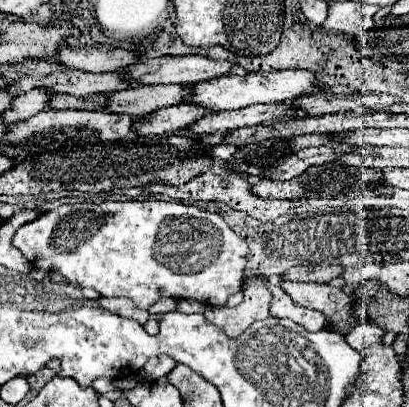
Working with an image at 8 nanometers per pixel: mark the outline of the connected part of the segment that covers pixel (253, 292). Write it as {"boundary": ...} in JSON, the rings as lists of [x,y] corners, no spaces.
{"boundary":[[[247,279],[243,283],[243,301],[237,307],[207,307],[205,317],[209,323],[217,325],[225,335],[237,337],[251,323],[269,317],[271,291],[261,279]]]}

